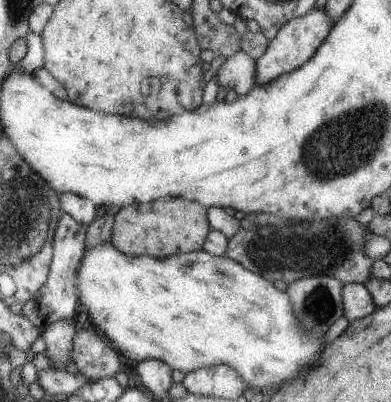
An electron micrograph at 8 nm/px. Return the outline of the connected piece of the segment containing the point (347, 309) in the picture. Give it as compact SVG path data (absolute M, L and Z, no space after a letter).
M363 283L344 284L341 296L342 316L349 323L368 315L375 308L374 301Z

